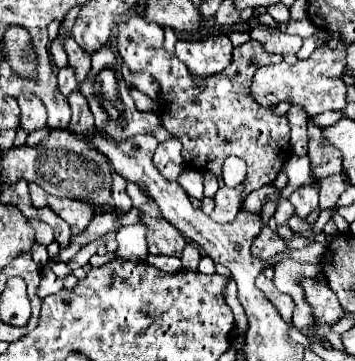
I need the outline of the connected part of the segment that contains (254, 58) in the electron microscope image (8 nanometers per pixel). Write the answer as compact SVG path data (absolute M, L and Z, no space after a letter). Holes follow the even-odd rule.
M133 16L125 22L119 22L117 24L117 53L120 55L123 63L130 69L131 72L149 72L157 82L159 82L159 116L161 116L161 124L163 128L177 136L183 144L183 160L187 166L191 168L197 168L197 170L205 170L205 172L213 172L219 180L219 194L225 192L225 198L221 200L219 196L215 198L215 218L221 220L221 224L229 222L229 220L235 220L237 212L239 212L239 206L241 206L241 200L265 186L265 184L271 184L275 180L275 176L281 172L283 168L283 162L289 158L289 124L287 124L287 118L283 116L275 116L271 110L265 110L261 108L259 104L255 104L255 100L251 98L249 94L249 86L251 86L251 78L253 74L257 72L257 68L261 66L267 66L271 62L279 62L281 56L275 56L275 54L269 54L263 50L263 46L255 40L251 42L245 42L243 46L237 46L233 50L233 62L229 64L229 68L225 68L223 72L217 72L217 76L209 76L209 78L199 78L199 76L189 76L189 70L185 68L185 64L181 64L181 60L177 60L175 56L169 56L167 50L165 50L164 43L164 30L163 27L158 24L147 22L139 16ZM227 156L239 156L247 162L247 176L245 180L237 186L237 188L227 188L223 178L221 178L221 166L223 166L223 160Z

